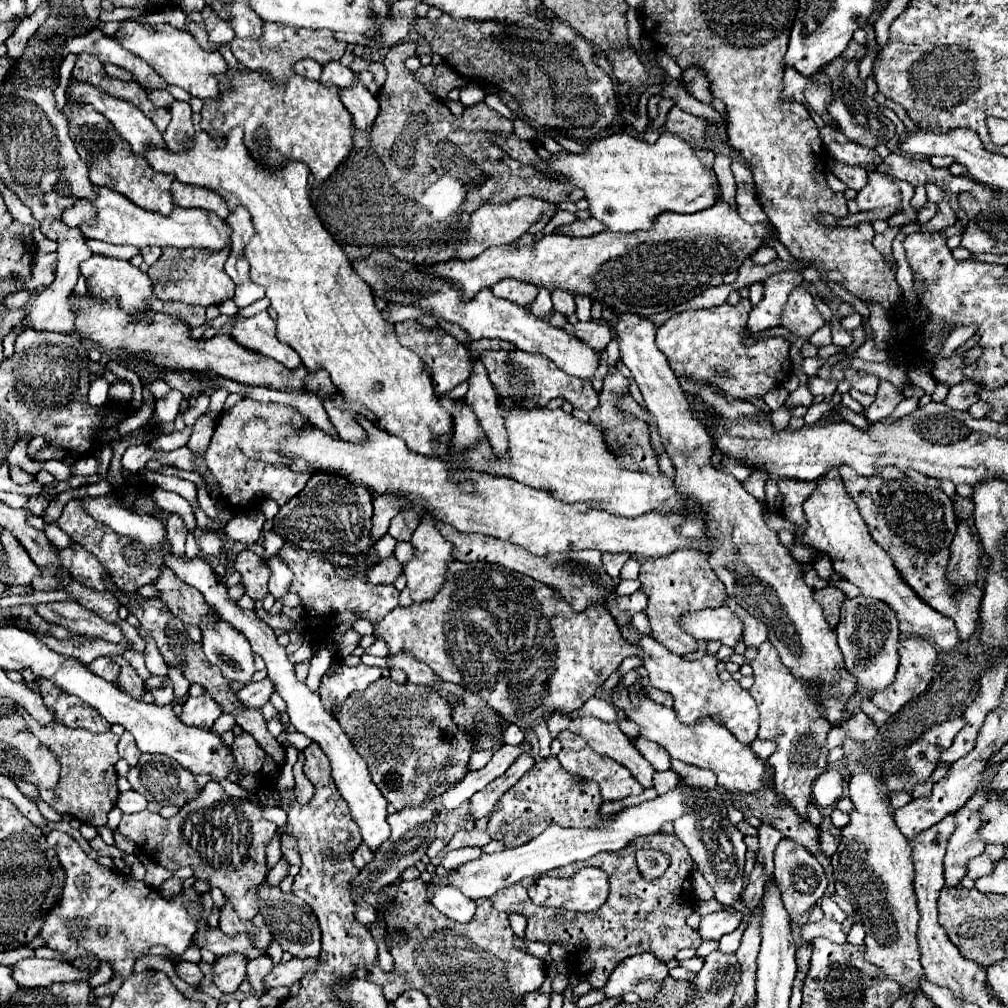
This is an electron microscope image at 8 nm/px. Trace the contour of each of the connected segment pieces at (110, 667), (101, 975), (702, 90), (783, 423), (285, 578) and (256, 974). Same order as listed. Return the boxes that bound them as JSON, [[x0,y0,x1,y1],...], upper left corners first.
[[85,656,120,684],[88,961,112,991],[682,68,726,120],[770,406,792,430],[268,555,292,614],[248,956,272,994]]

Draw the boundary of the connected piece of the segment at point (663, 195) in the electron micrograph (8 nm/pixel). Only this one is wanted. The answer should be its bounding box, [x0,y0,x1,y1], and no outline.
[548,132,716,232]

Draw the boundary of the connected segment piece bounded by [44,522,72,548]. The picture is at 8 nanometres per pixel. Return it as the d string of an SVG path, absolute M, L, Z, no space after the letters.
M56 522L44 524L44 534L48 536L48 540L50 540L56 548L66 548L66 546L72 544L72 540L70 540L60 528L56 528Z

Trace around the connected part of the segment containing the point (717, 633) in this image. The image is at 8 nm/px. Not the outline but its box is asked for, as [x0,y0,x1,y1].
[678,606,744,648]

